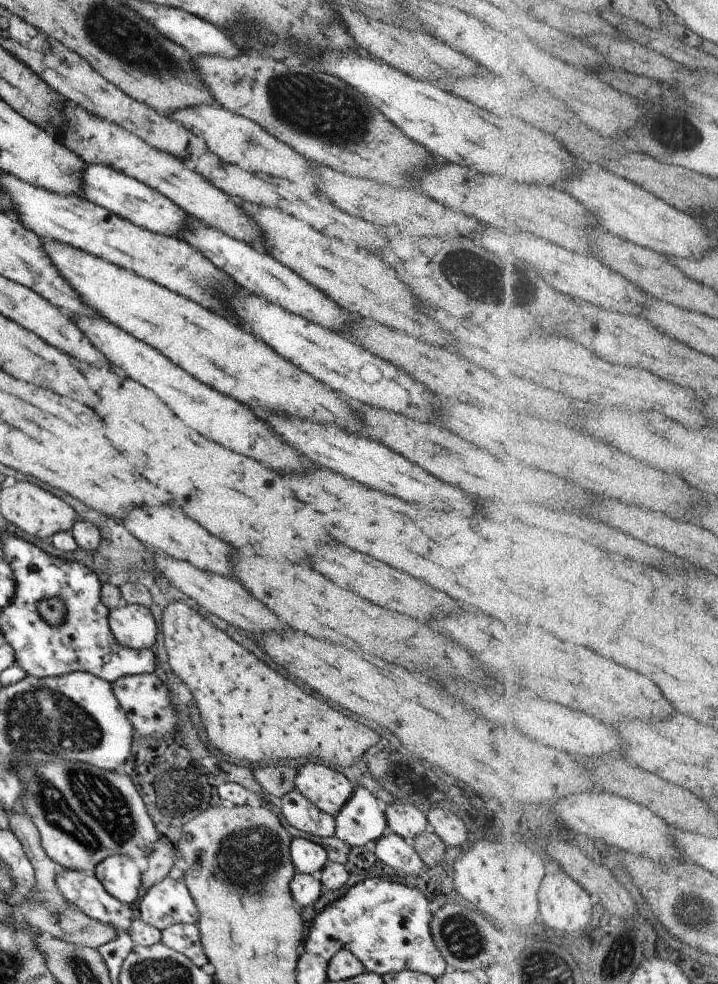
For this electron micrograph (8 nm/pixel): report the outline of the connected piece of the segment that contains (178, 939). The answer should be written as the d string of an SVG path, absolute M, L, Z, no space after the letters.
M175 923L160 930L160 942L183 954L196 967L200 968L202 964L208 962L195 924Z

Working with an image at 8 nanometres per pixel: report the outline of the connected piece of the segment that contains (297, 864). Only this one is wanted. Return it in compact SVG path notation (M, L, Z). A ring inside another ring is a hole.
M301 837L290 839L289 854L297 873L315 875L327 861L326 852L319 844Z

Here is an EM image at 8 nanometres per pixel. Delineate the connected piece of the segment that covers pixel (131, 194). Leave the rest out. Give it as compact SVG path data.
M86 164L82 174L82 194L85 200L106 208L131 224L168 237L179 237L186 228L188 215L174 202L150 186L128 177L121 171L103 165Z

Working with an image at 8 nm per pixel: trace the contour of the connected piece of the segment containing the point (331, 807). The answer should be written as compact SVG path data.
M308 762L296 771L294 788L319 810L334 817L354 789L349 779L321 764Z

